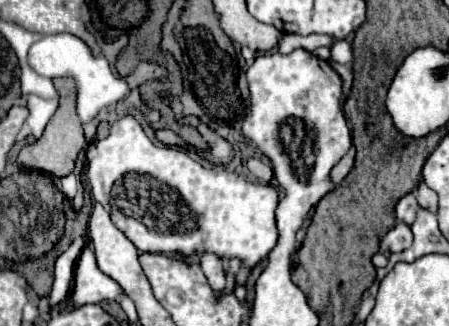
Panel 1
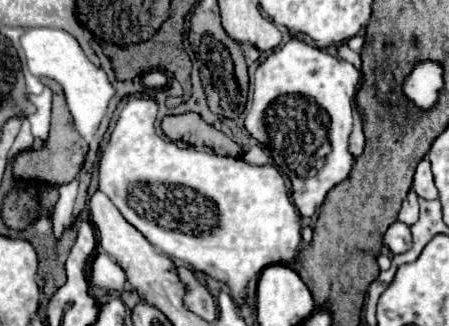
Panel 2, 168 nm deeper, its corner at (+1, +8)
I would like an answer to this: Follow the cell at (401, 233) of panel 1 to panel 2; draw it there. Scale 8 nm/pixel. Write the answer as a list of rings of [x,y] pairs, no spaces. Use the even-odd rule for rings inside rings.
[[[393,222],[385,234],[385,244],[393,254],[403,254],[411,248],[411,230],[407,224]]]

